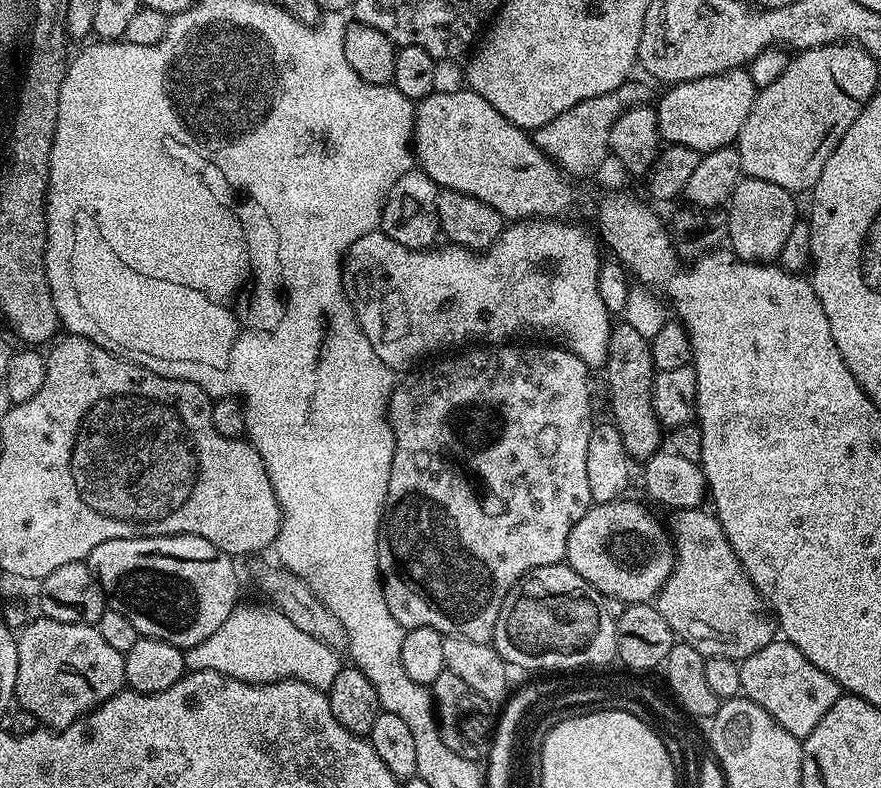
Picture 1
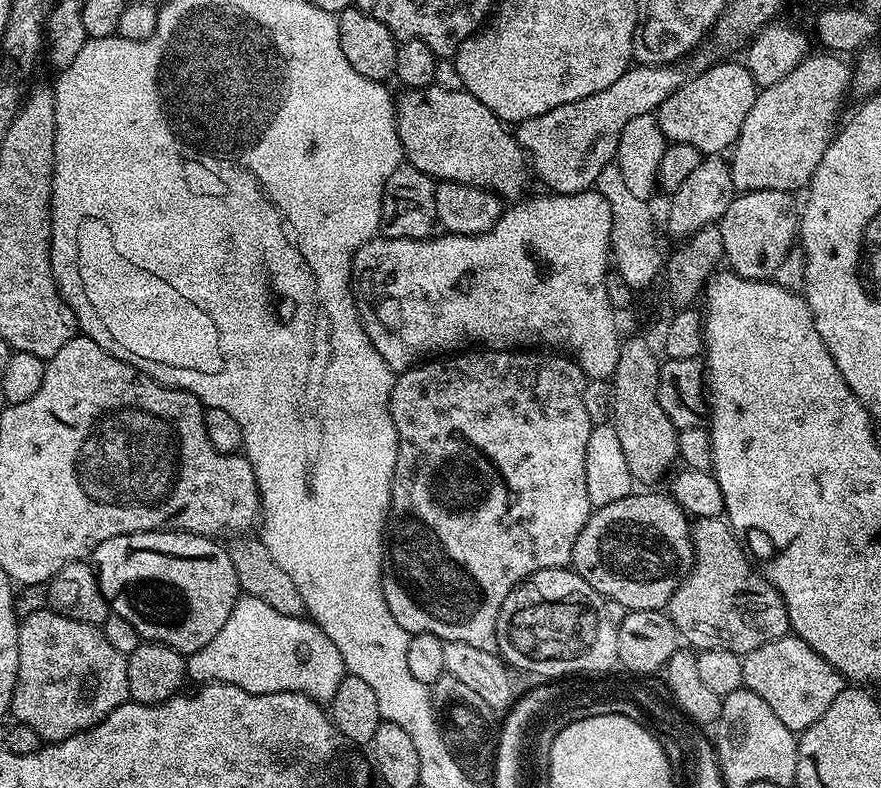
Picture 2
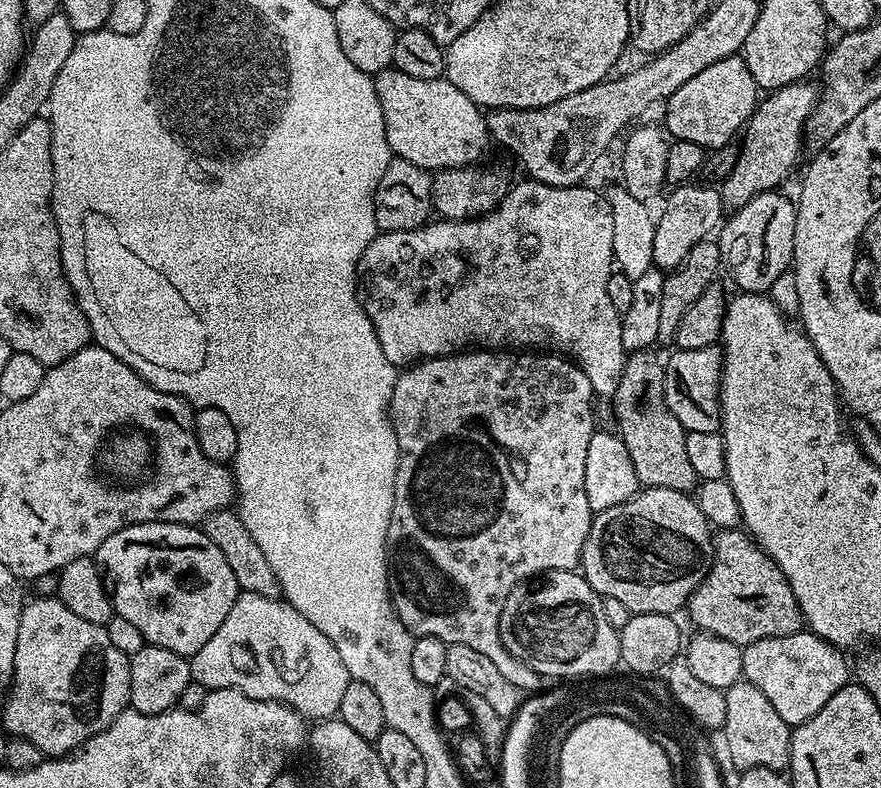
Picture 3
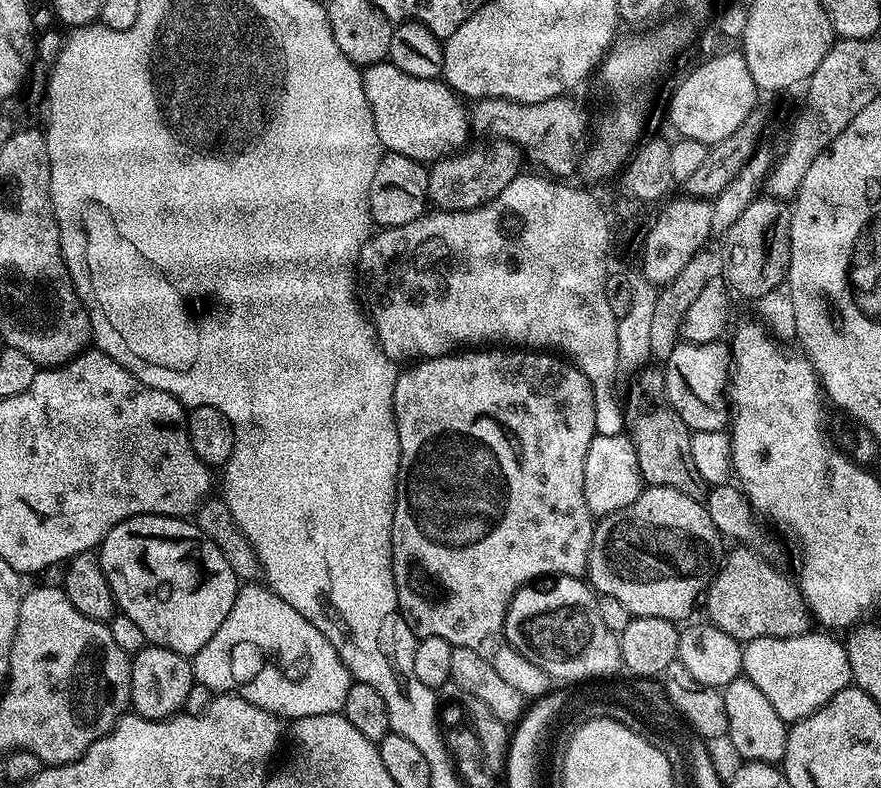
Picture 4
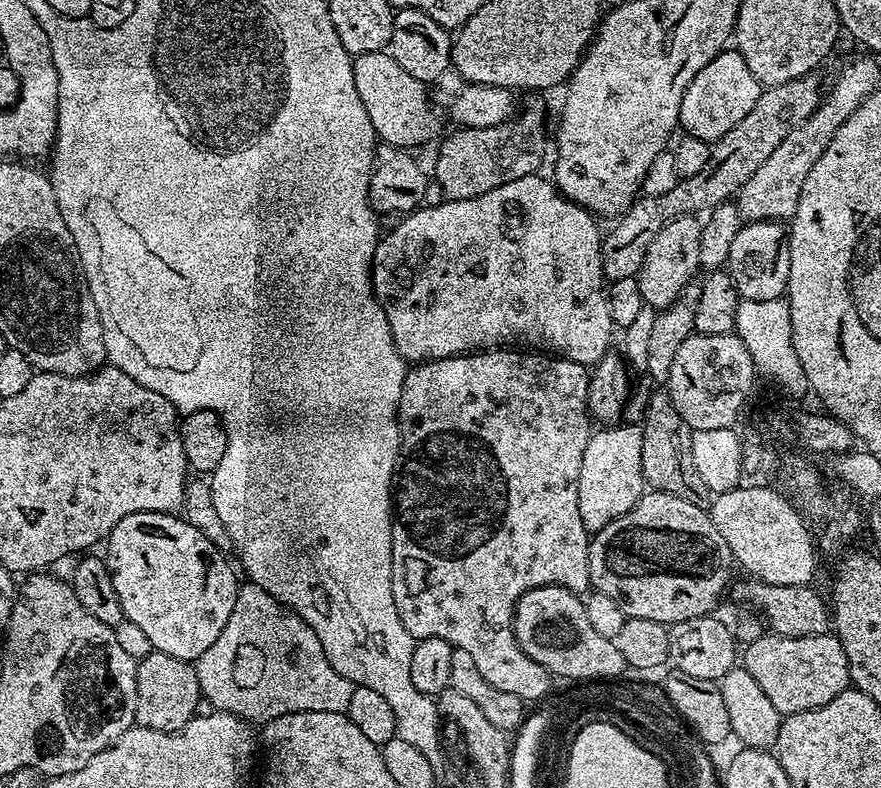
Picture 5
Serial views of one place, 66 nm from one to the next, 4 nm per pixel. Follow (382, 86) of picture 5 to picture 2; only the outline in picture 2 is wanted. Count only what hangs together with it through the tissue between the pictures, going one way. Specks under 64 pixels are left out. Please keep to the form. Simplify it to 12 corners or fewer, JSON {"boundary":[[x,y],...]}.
{"boundary":[[459,87],[395,97],[404,160],[523,197],[515,135]]}

